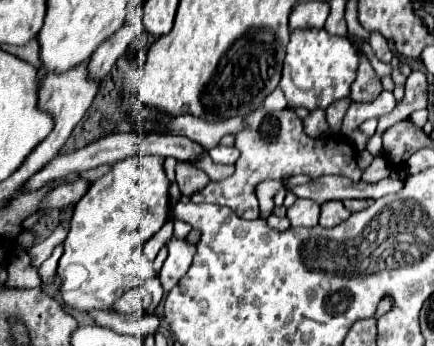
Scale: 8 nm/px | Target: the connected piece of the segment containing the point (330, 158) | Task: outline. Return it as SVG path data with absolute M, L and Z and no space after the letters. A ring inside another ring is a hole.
M258 108L244 118L244 128L234 134L234 146L238 140L238 168L236 172L220 182L210 182L204 190L190 196L192 202L202 204L218 204L228 206L236 216L246 220L256 220L260 216L258 200L254 188L262 180L282 180L292 174L308 174L312 178L320 178L322 174L346 176L350 180L360 180L362 170L356 164L356 150L348 140L334 142L324 138L310 138L302 130L302 120L290 110L268 112L266 108Z

